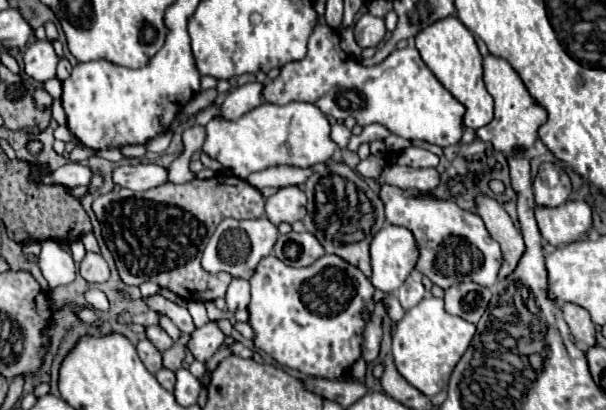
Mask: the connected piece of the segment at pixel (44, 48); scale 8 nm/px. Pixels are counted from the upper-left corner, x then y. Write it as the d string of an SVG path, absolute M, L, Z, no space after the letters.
M36 40L24 52L24 70L34 80L46 82L50 78L56 78L58 60L60 58L48 40Z

